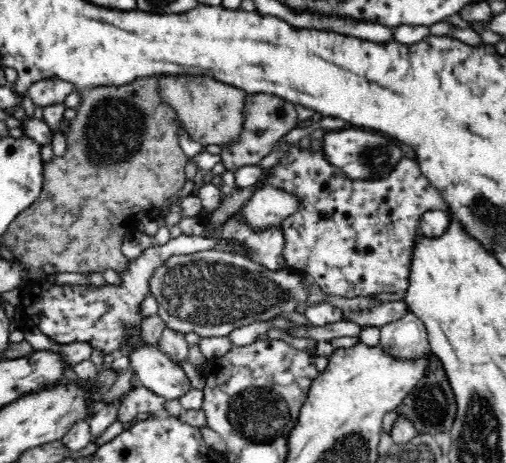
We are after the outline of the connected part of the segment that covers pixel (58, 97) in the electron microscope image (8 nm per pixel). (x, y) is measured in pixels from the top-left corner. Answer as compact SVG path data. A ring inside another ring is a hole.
M53 77L34 82L25 94L31 98L35 106L43 108L64 102L66 96L69 96L73 91L74 84L72 82Z

